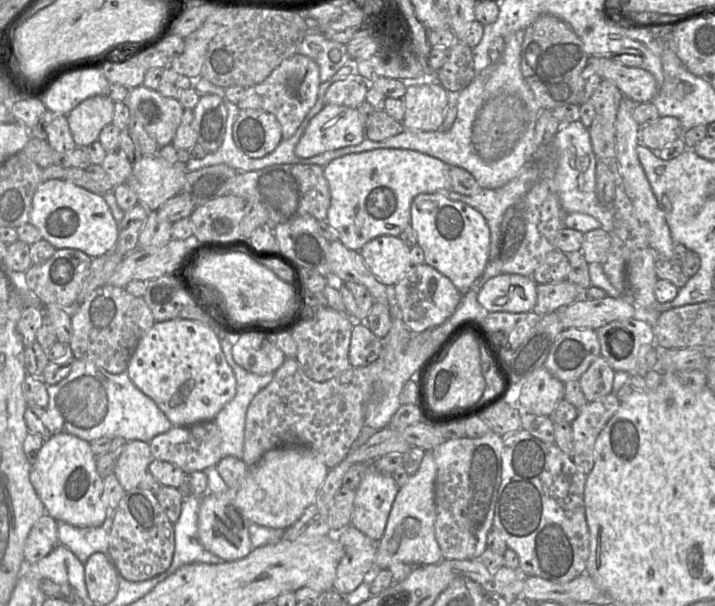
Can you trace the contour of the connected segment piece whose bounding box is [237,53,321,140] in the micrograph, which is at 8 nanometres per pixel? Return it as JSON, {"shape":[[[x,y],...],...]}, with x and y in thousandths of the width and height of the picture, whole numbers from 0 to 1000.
{"shape":[[[414,87],[397,99],[368,135],[344,145],[331,175],[336,182],[350,178],[380,186],[393,206],[394,231],[404,229],[441,173],[448,139],[445,106],[436,96]]]}

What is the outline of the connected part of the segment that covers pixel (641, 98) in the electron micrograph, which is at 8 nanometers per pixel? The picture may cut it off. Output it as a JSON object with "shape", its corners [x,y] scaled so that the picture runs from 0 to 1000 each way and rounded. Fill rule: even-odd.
{"shape":[[[827,92],[821,107],[828,107],[842,130],[859,137],[885,170],[910,168],[919,155],[917,130],[899,112],[876,111],[845,92]]]}

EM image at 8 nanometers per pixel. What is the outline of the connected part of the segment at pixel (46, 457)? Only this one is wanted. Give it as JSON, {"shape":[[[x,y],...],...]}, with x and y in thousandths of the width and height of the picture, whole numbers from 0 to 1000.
{"shape":[[[78,713],[63,724],[43,766],[41,789],[64,847],[78,860],[109,870],[137,870],[145,861],[150,835],[144,789],[136,779],[133,751],[124,729],[97,715]]]}

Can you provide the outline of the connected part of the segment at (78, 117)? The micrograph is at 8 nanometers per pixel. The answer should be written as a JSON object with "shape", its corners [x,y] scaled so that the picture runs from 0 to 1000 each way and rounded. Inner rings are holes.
{"shape":[[[134,157],[113,168],[94,190],[94,201],[108,243],[137,231],[141,215],[157,205],[159,168],[148,157]]]}

